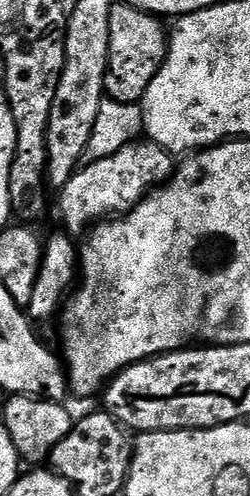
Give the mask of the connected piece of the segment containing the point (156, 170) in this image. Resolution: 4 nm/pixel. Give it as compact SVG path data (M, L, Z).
M149 139L132 141L129 145L121 147L120 151L116 151L114 155L108 155L107 158L102 158L98 162L92 163L91 166L79 168L78 172L72 175L72 179L68 179L68 183L61 186L60 189L60 193L62 193L62 221L67 225L65 228L71 234L82 232L85 234L91 226L103 219L129 213L148 196L151 190L167 184L174 176L175 168L175 158Z

